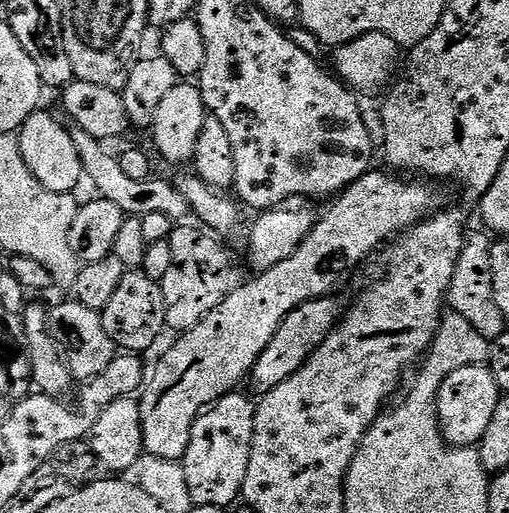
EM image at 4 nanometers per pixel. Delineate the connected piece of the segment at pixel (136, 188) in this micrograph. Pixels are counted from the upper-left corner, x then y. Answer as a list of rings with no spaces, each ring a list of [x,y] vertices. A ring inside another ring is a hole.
[[[75,128],[71,130],[73,142],[77,144],[77,156],[81,156],[83,173],[86,181],[95,185],[94,193],[98,197],[110,200],[117,204],[125,216],[142,216],[149,212],[161,212],[162,215],[169,216],[172,220],[183,220],[189,214],[189,207],[185,196],[176,190],[174,181],[166,182],[163,178],[152,176],[145,180],[133,180],[119,163],[118,157],[106,150],[104,143],[100,139],[89,136],[89,132]]]

